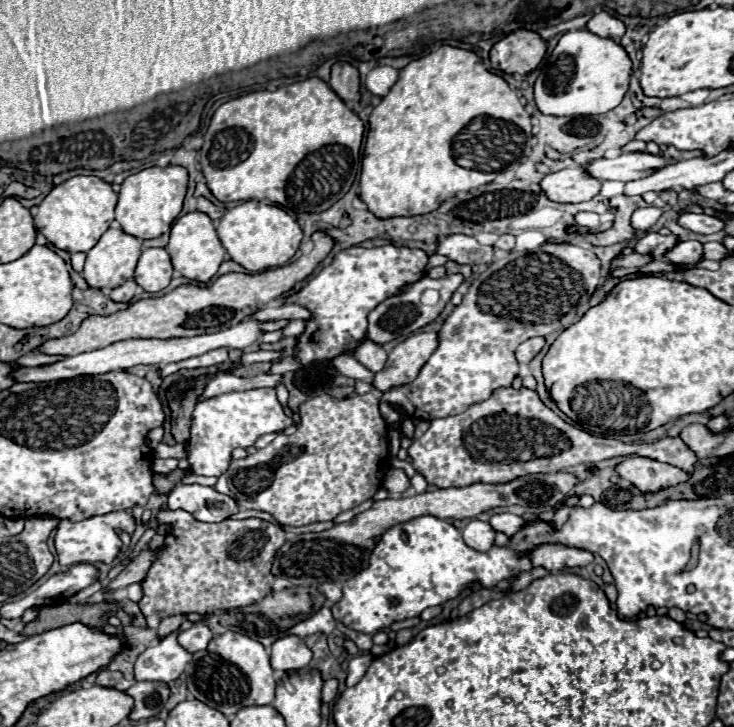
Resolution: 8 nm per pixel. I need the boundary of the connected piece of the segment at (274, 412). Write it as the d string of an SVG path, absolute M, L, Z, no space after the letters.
M253 388L243 392L229 392L197 404L193 410L191 438L187 442L187 460L193 474L221 476L229 470L231 452L235 448L249 448L259 436L267 432L281 432L291 426L293 420L283 414L277 402L275 388Z

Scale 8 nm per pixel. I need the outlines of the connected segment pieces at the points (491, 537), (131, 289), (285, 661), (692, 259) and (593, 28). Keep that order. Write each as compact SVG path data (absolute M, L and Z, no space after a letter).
M475 518L465 526L463 538L465 538L465 544L471 546L473 550L487 552L495 544L495 530L491 528L489 522L483 522L483 520Z
M127 280L123 286L113 288L113 290L111 290L111 294L109 294L109 298L111 298L113 302L129 304L129 302L131 302L131 298L135 296L135 292L137 292L137 284L135 284L135 280Z
M283 636L271 648L271 666L275 670L301 670L309 666L313 654L299 636Z
M689 240L689 242L679 242L675 244L675 248L667 254L667 260L675 262L675 264L689 264L695 266L703 260L703 244Z
M605 10L597 12L587 22L587 30L593 32L593 34L597 34L597 36L601 36L601 38L611 38L611 40L619 40L625 34L623 22L617 16L605 12Z

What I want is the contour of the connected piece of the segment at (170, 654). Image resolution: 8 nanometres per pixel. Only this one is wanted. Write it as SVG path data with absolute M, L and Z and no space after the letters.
M169 634L161 638L155 646L149 646L135 662L135 680L149 680L149 682L171 682L177 680L191 654L185 652L179 642L177 634Z

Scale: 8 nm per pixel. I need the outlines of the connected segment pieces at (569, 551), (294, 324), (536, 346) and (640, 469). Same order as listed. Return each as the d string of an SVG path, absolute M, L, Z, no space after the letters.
M541 544L541 548L535 548L529 552L529 560L533 566L543 566L549 572L561 570L561 568L575 568L575 566L587 566L593 562L593 554L585 552L583 548L569 548L565 544Z
M291 320L289 326L283 330L283 338L297 338L305 332L305 320Z
M529 338L527 342L523 342L519 348L517 348L517 362L519 364L529 364L539 352L541 348L545 346L545 340L543 338Z
M641 456L617 464L617 474L623 480L633 482L641 492L659 492L663 488L689 480L689 474L685 470Z

